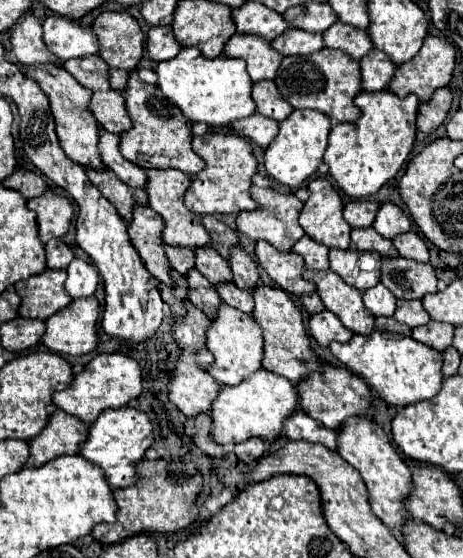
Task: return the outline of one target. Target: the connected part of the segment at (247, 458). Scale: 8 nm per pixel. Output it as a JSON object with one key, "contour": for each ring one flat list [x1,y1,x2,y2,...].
{"contour":[[249,438,249,440,241,442,241,444,237,444,237,446,233,448,233,452,237,454,239,460,243,460,243,462,249,464,249,462,253,462,253,460,257,460,259,456,265,454,265,446,263,446,263,440,261,440,261,438]]}

